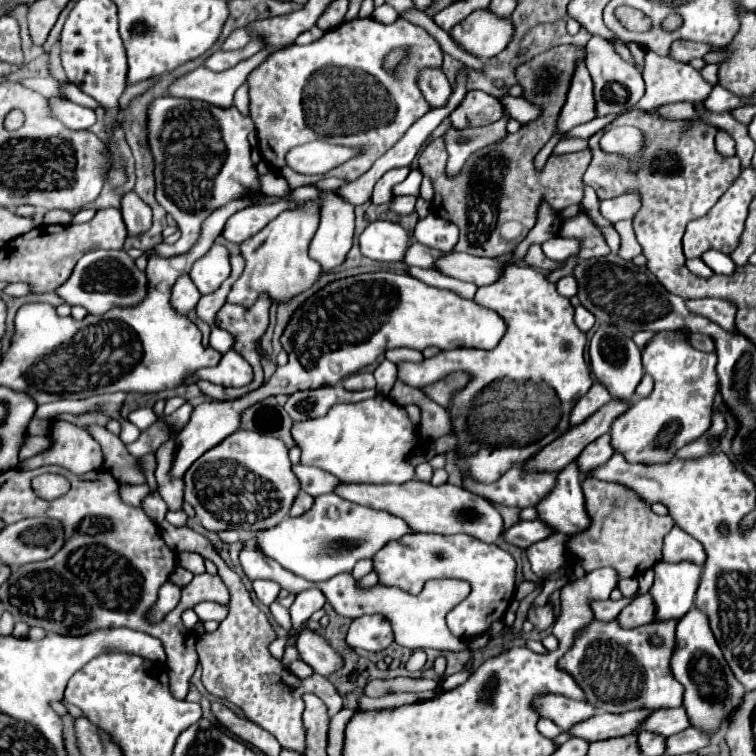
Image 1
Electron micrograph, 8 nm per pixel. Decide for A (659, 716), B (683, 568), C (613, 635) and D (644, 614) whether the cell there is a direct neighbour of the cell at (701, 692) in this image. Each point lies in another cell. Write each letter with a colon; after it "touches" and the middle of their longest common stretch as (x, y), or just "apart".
A: touches (687, 715)
B: touches (687, 612)
C: touches (670, 665)
D: apart

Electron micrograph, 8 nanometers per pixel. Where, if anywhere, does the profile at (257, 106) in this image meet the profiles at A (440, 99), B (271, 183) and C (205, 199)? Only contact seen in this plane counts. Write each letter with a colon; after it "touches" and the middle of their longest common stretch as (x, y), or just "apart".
A: touches (420, 86)
B: touches (282, 178)
C: touches (252, 120)

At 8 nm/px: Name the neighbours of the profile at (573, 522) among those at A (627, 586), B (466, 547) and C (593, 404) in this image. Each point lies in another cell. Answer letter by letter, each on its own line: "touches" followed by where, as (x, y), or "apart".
A: apart
B: apart
C: apart

